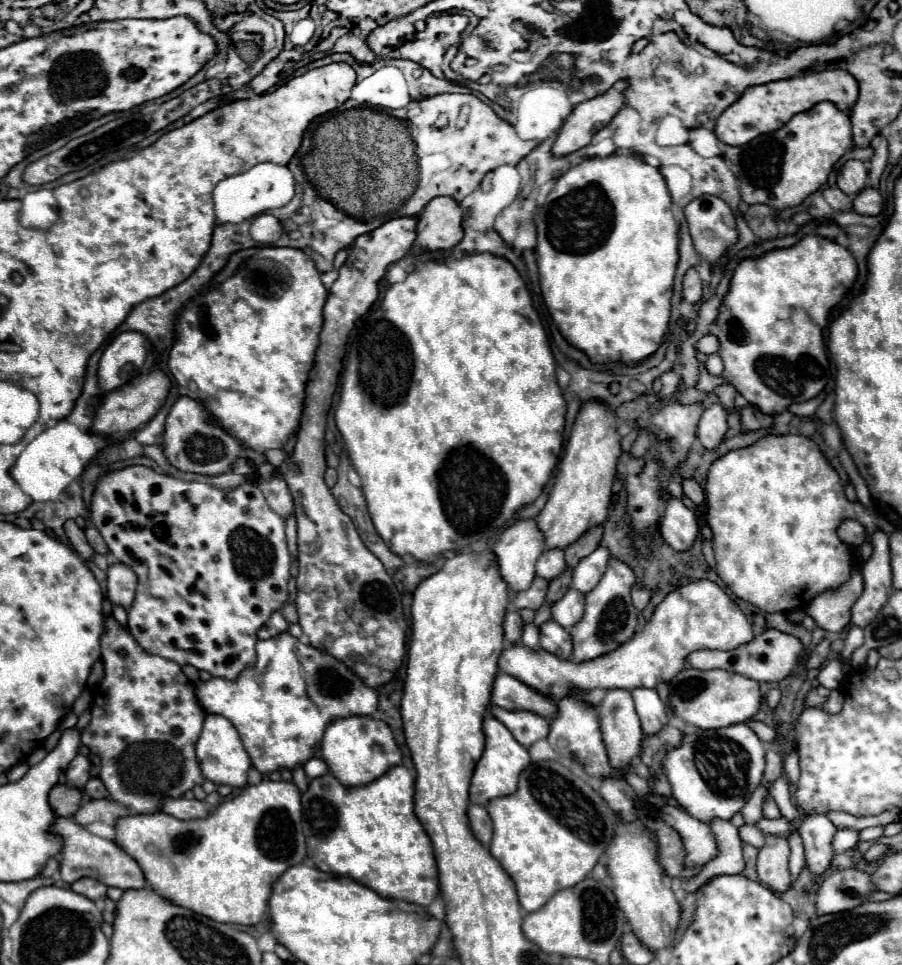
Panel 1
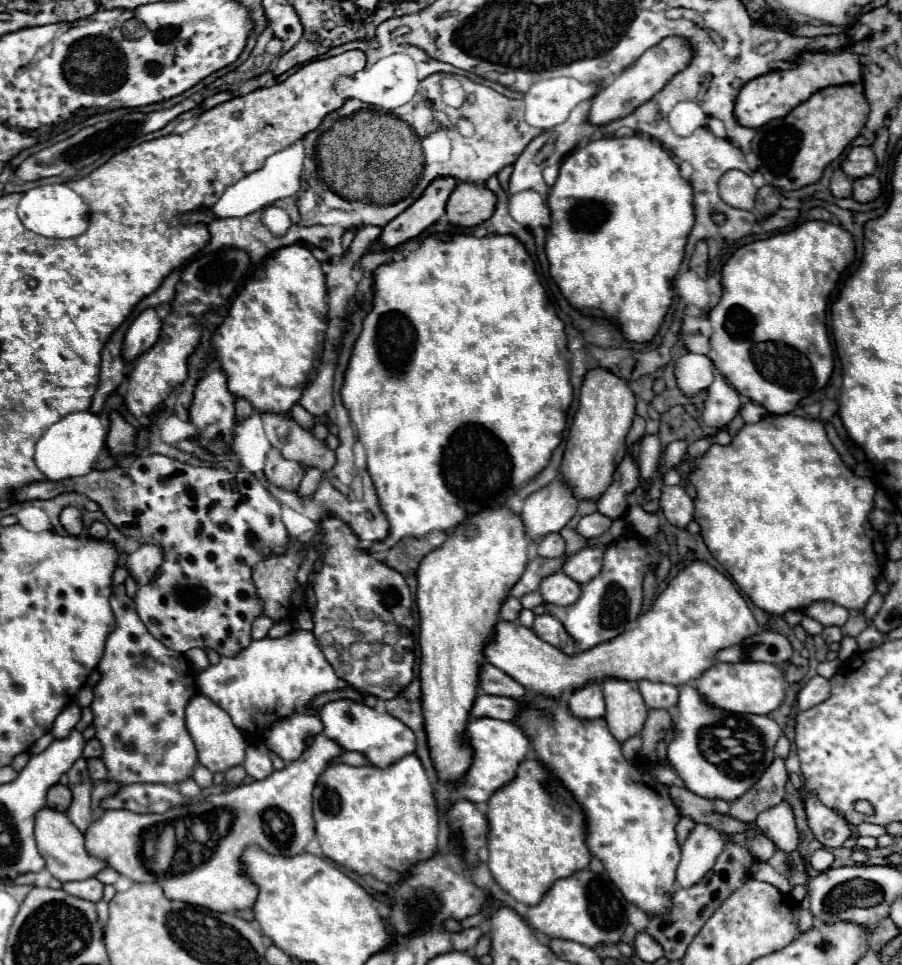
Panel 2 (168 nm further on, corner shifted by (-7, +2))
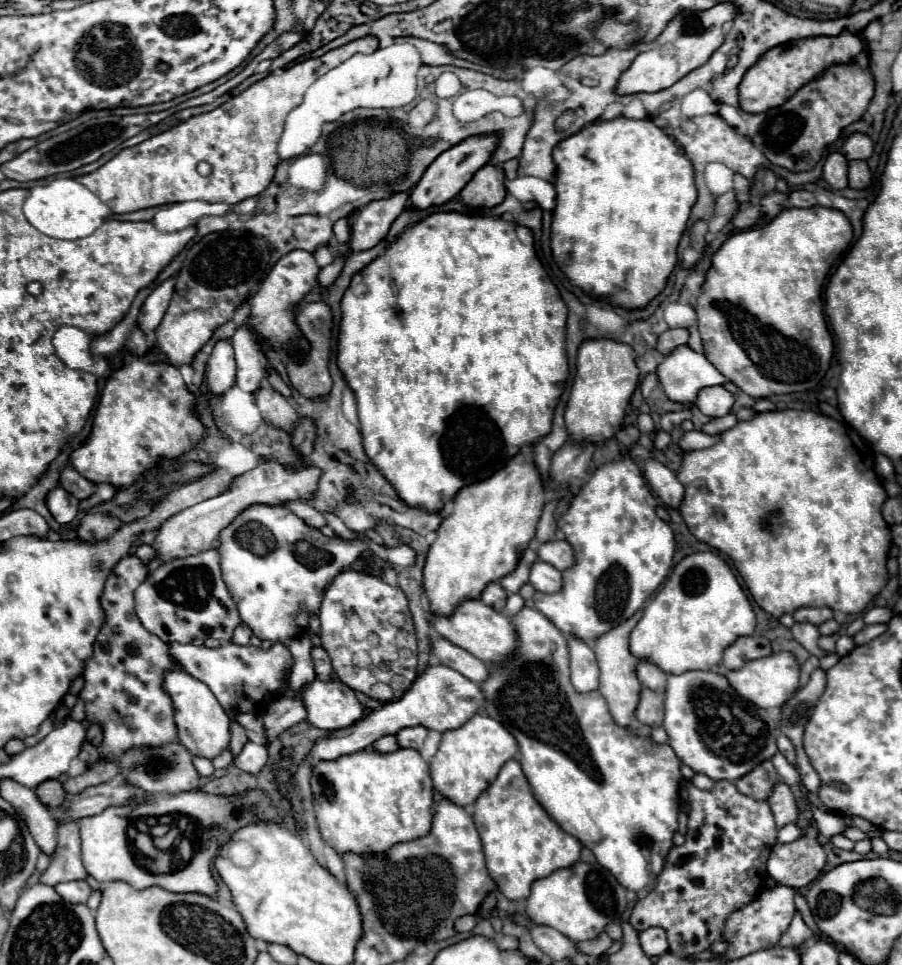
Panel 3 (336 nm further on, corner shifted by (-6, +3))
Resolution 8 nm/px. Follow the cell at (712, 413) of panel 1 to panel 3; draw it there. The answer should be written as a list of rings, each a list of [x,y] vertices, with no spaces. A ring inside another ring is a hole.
[[[708,386],[698,392],[696,406],[708,418],[722,418],[734,406],[734,394],[724,386]]]

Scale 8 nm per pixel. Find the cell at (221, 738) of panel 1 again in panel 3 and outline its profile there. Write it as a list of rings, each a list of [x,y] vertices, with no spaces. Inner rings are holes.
[[[184,670],[166,672],[164,688],[172,696],[174,702],[174,718],[178,726],[178,740],[186,746],[192,756],[202,756],[214,760],[230,746],[230,716],[224,712],[216,696],[210,692],[206,684],[192,678]]]

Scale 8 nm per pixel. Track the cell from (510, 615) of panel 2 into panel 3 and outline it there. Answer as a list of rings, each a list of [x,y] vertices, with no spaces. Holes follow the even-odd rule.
[[[498,582],[488,584],[486,590],[484,590],[482,596],[480,596],[480,600],[482,600],[486,606],[490,606],[490,608],[494,608],[494,610],[498,610],[498,612],[504,610],[506,598],[508,598],[508,594],[506,594],[506,590],[502,590],[502,586],[500,586]]]

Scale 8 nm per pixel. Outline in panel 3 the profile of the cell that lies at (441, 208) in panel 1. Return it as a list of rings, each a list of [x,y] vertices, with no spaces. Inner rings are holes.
[[[492,164],[482,166],[474,174],[474,178],[462,188],[458,200],[468,208],[494,208],[498,206],[506,196],[504,188],[504,172],[498,170]]]

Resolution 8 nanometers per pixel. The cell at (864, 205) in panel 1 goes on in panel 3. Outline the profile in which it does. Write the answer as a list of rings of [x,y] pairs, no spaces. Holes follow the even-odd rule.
[[[854,160],[850,162],[850,168],[848,168],[848,180],[850,180],[850,188],[852,190],[866,190],[872,182],[872,176],[870,176],[870,168],[864,160]]]

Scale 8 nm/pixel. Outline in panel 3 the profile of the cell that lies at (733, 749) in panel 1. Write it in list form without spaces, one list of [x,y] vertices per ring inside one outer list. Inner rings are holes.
[[[688,670],[684,674],[668,674],[664,704],[662,728],[668,734],[668,744],[694,774],[706,774],[714,782],[736,782],[778,752],[776,720],[770,718],[768,710],[738,698],[718,672]]]

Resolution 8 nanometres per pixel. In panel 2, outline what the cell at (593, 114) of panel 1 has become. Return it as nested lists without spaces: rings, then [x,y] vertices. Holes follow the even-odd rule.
[[[665,37],[655,47],[647,49],[631,67],[621,71],[609,85],[601,87],[593,99],[589,121],[595,125],[605,125],[613,119],[627,117],[635,107],[649,101],[655,93],[659,93],[677,73],[681,73],[693,59],[693,49],[685,37]]]

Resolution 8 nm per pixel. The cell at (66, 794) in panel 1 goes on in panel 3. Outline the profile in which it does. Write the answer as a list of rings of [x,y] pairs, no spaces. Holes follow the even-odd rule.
[[[46,780],[36,788],[36,794],[40,798],[42,804],[46,804],[48,808],[58,808],[62,806],[62,802],[66,802],[68,794],[64,790],[64,786],[58,780]]]

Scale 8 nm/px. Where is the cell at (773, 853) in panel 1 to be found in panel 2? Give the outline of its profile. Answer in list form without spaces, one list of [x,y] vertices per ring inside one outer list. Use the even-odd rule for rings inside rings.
[[[781,801],[779,805],[763,811],[757,817],[757,827],[765,837],[777,843],[777,847],[785,853],[793,853],[799,843],[799,833],[795,829],[795,817],[789,801]]]

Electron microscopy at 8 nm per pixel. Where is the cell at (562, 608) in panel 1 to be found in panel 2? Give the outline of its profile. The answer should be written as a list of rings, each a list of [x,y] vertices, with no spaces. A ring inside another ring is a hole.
[[[555,571],[543,577],[539,591],[547,603],[555,603],[555,605],[575,603],[575,599],[579,599],[579,583],[575,583],[563,571]]]

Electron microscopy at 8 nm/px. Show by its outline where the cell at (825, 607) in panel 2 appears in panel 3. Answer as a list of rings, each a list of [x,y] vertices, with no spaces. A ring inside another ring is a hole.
[[[798,608],[794,612],[796,622],[812,622],[816,626],[820,626],[822,622],[834,618],[834,612],[830,608]]]

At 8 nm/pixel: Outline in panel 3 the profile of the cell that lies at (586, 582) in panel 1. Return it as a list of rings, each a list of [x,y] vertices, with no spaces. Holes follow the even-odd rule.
[[[560,540],[540,544],[538,546],[538,556],[540,556],[540,560],[558,568],[560,572],[566,570],[566,566],[574,564],[574,550],[570,550],[568,542],[560,542]]]

